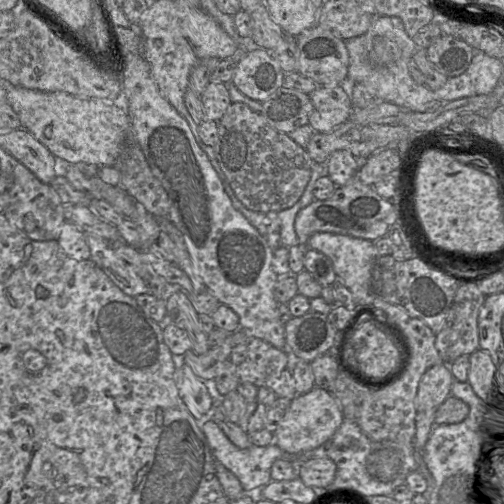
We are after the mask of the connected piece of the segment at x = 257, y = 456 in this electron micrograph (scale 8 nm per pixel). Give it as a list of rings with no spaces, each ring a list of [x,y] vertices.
[[[213,420],[204,422],[202,430],[215,460],[239,479],[245,491],[268,484],[273,463],[285,454],[276,444],[238,448]]]

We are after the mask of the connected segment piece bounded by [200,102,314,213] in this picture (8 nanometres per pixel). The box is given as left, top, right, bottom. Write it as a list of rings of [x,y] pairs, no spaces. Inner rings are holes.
[[[232,102],[224,115],[217,121],[218,141],[211,147],[200,144],[209,156],[213,167],[229,182],[237,199],[253,211],[279,212],[292,207],[302,196],[313,170],[313,160],[306,148],[299,146],[288,134],[280,132],[268,124],[260,112],[255,112],[241,102]]]

